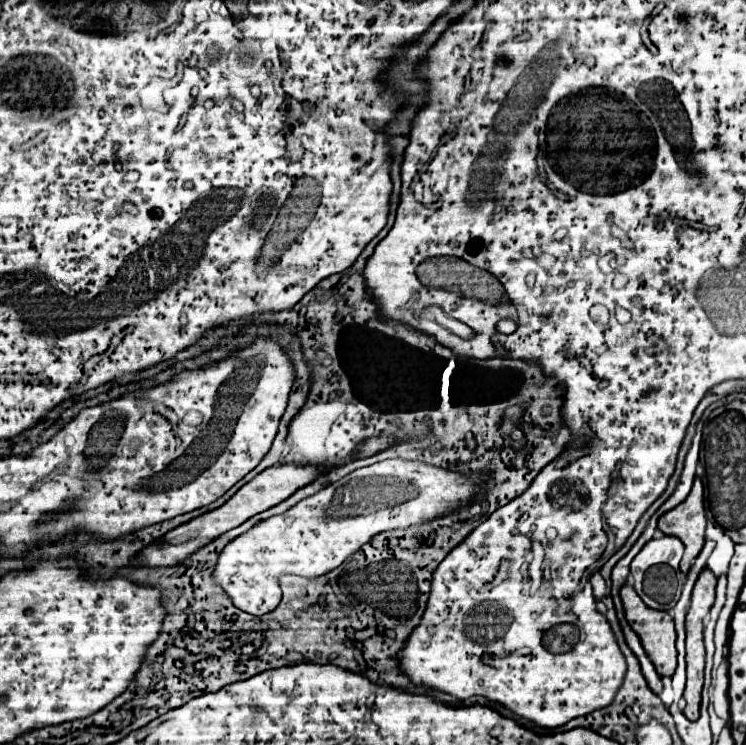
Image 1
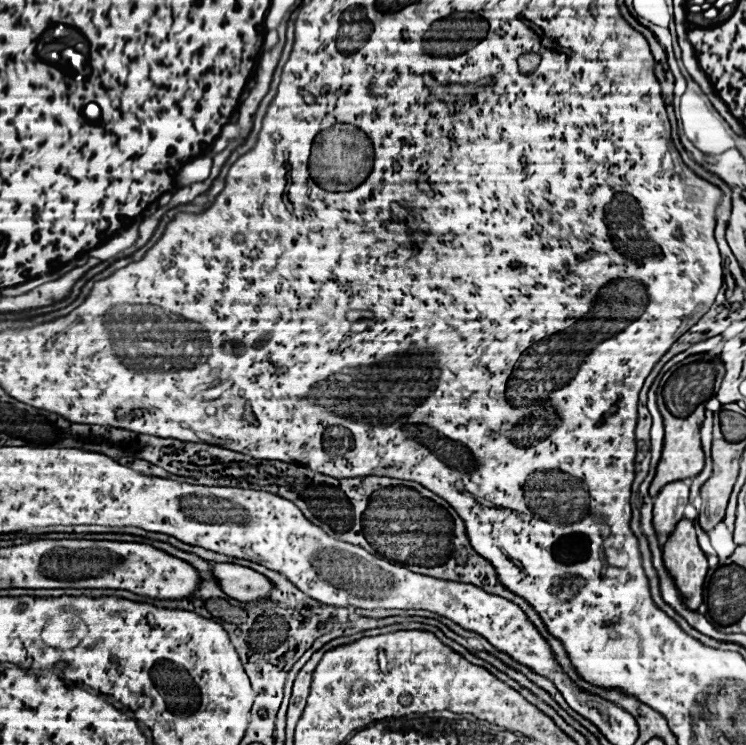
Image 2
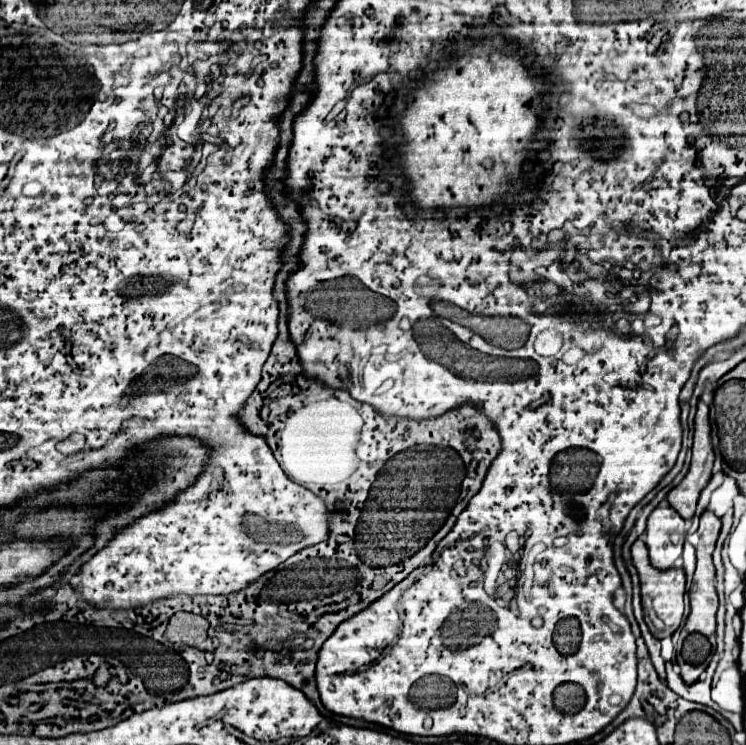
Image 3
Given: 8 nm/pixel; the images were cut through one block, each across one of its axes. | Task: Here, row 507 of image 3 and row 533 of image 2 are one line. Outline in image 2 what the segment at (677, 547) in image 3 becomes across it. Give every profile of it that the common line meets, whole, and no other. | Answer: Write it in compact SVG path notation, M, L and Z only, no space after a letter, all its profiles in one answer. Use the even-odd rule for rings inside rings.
M674 480L674 482L668 482L654 498L654 526L658 536L666 538L672 534L674 526L684 516L688 494L690 494L690 488L684 484L684 480Z

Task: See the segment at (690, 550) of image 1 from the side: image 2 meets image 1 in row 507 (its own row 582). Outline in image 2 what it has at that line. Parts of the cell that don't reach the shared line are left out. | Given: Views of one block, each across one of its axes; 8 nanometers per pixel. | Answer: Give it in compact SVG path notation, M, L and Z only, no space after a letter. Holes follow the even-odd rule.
M682 518L676 524L674 532L664 544L664 564L676 580L676 586L682 592L688 608L698 608L702 604L702 586L708 560L698 546L692 520Z

